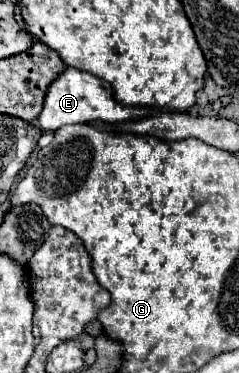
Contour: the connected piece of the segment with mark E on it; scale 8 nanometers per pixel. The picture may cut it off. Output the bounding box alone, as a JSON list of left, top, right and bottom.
[38,68,146,132]

